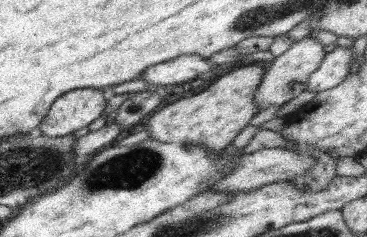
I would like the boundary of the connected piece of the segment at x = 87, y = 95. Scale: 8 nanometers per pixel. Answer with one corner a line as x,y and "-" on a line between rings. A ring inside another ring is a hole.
101,89
71,90
55,99
38,128
52,138
73,134
101,117
105,106

